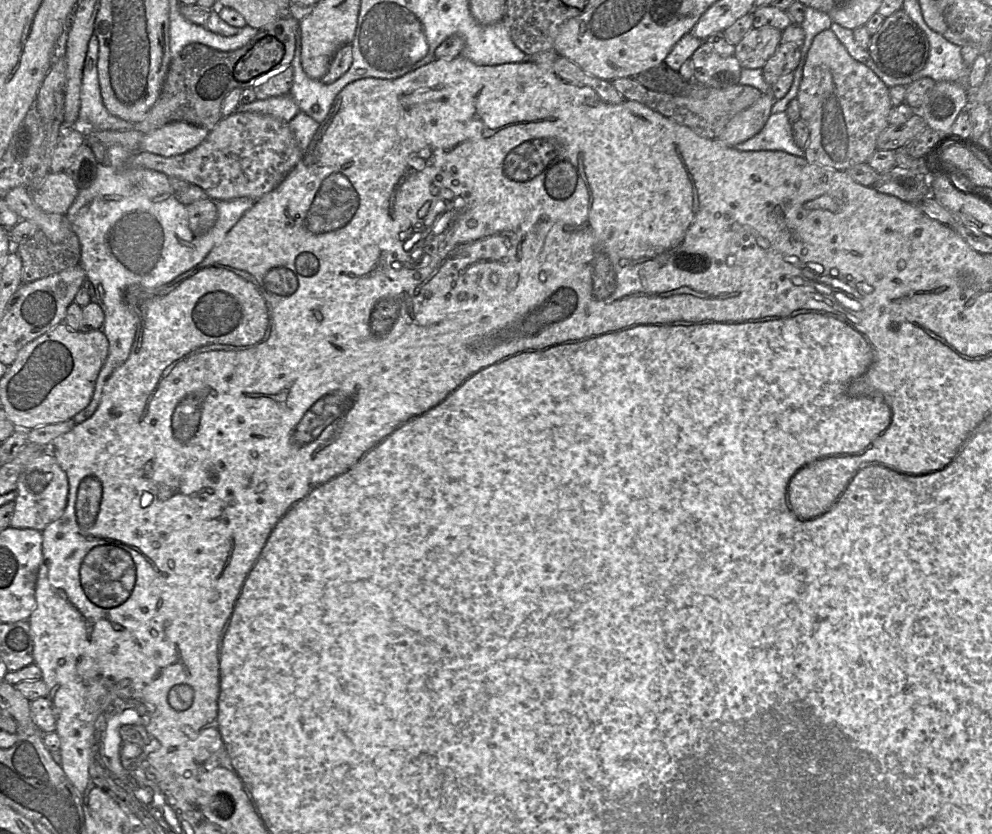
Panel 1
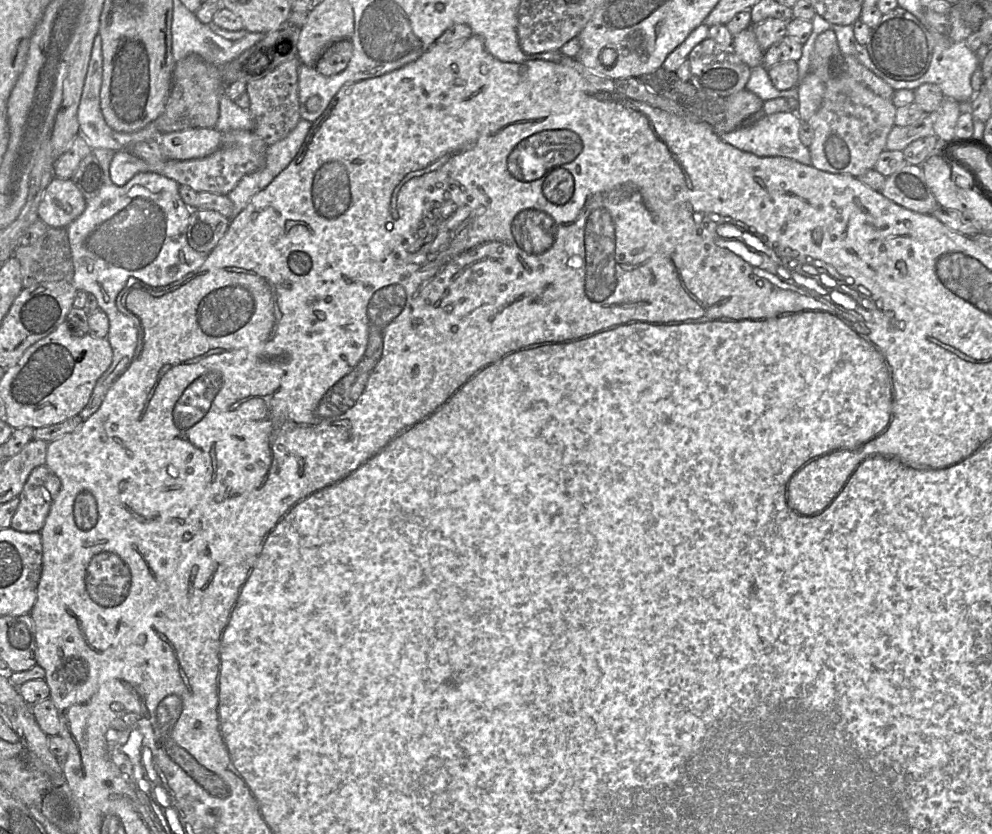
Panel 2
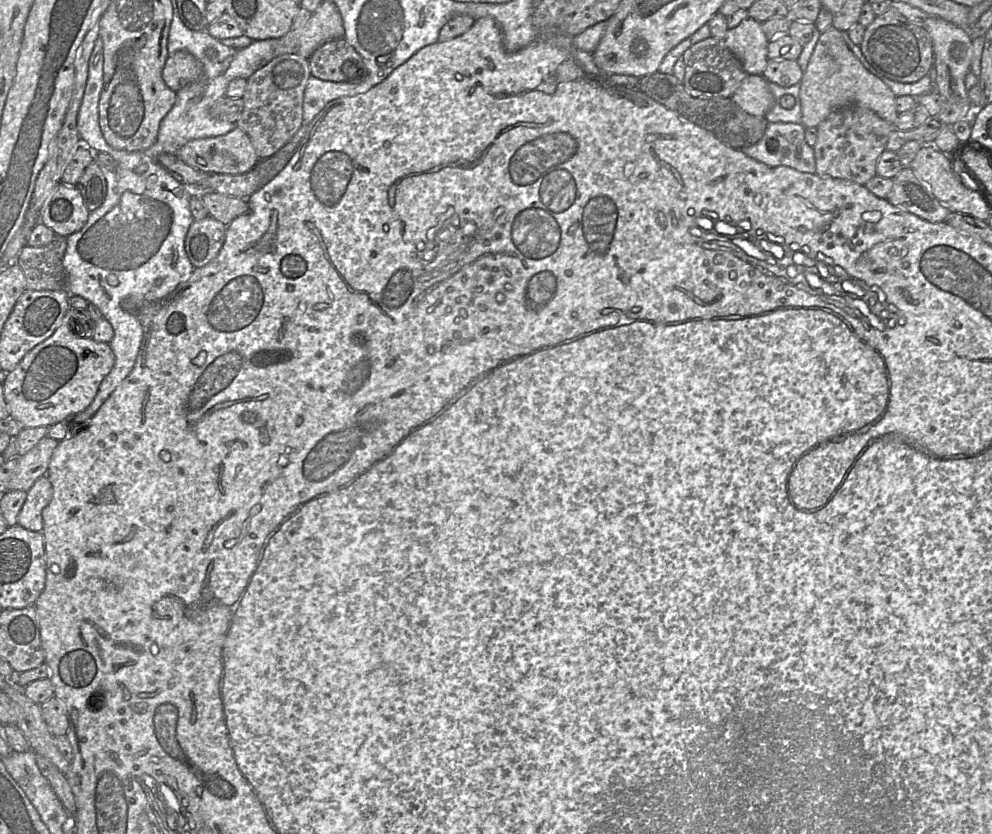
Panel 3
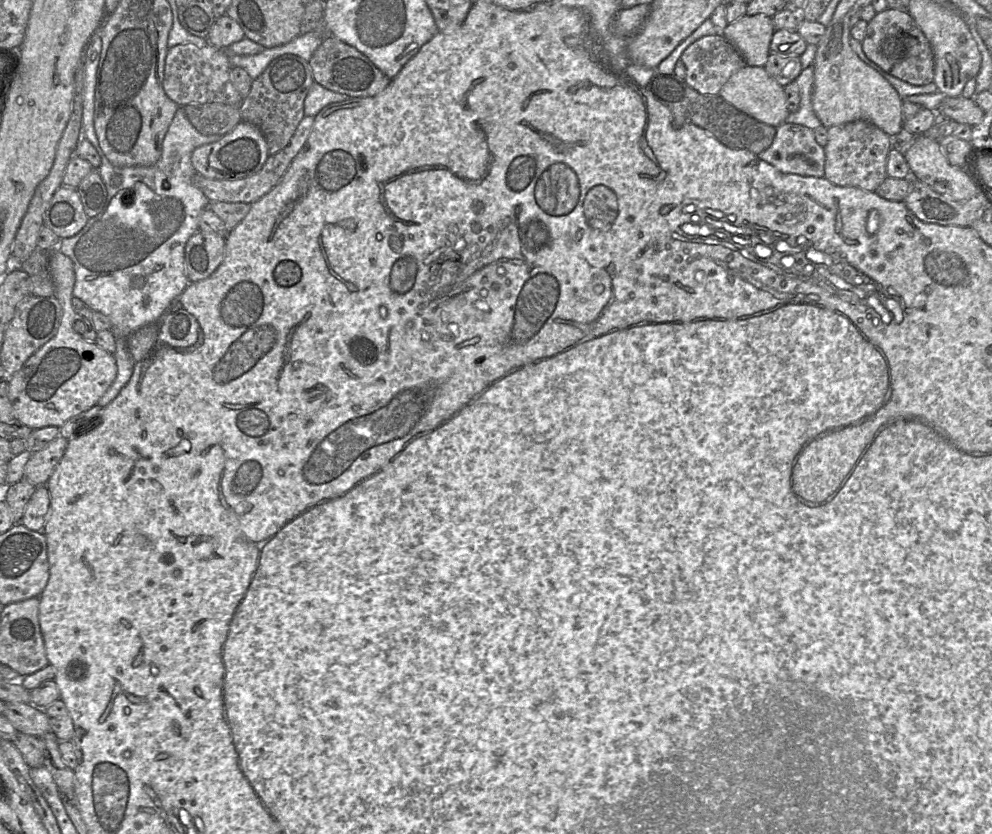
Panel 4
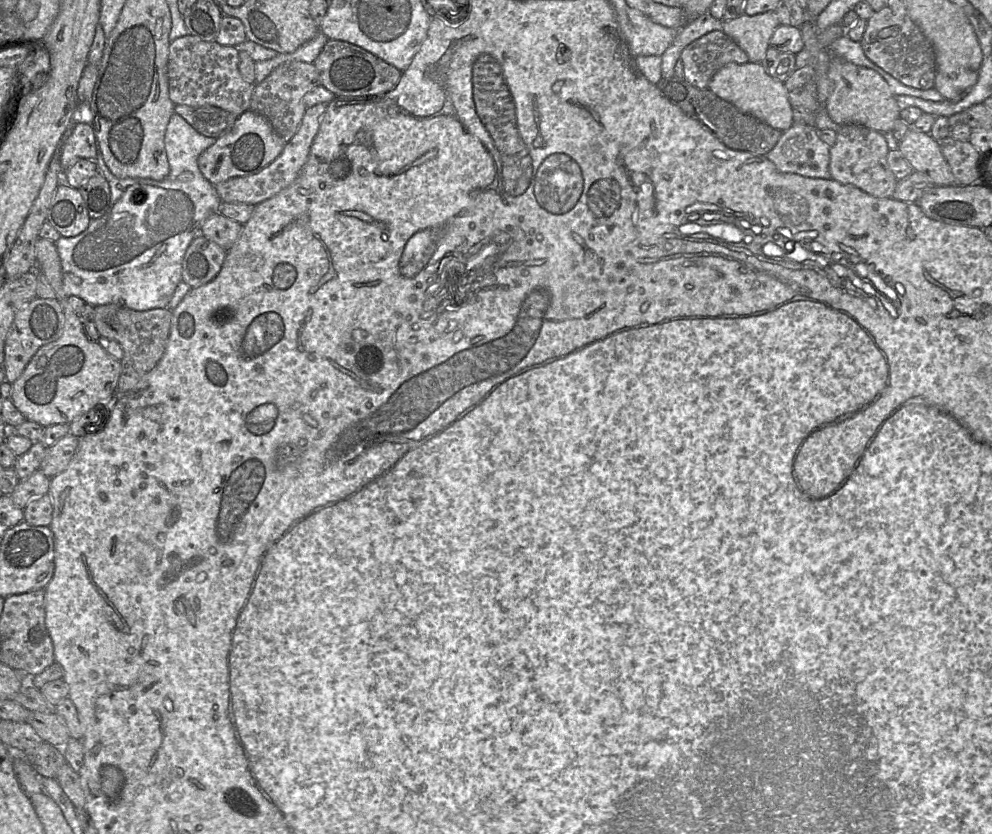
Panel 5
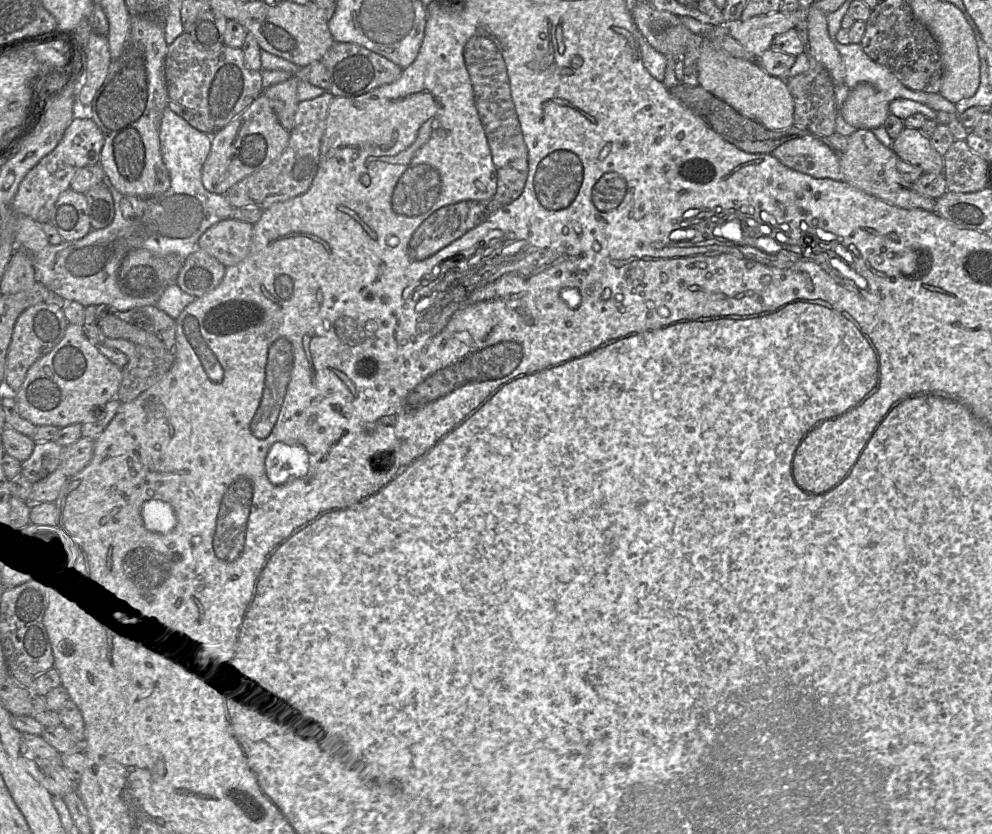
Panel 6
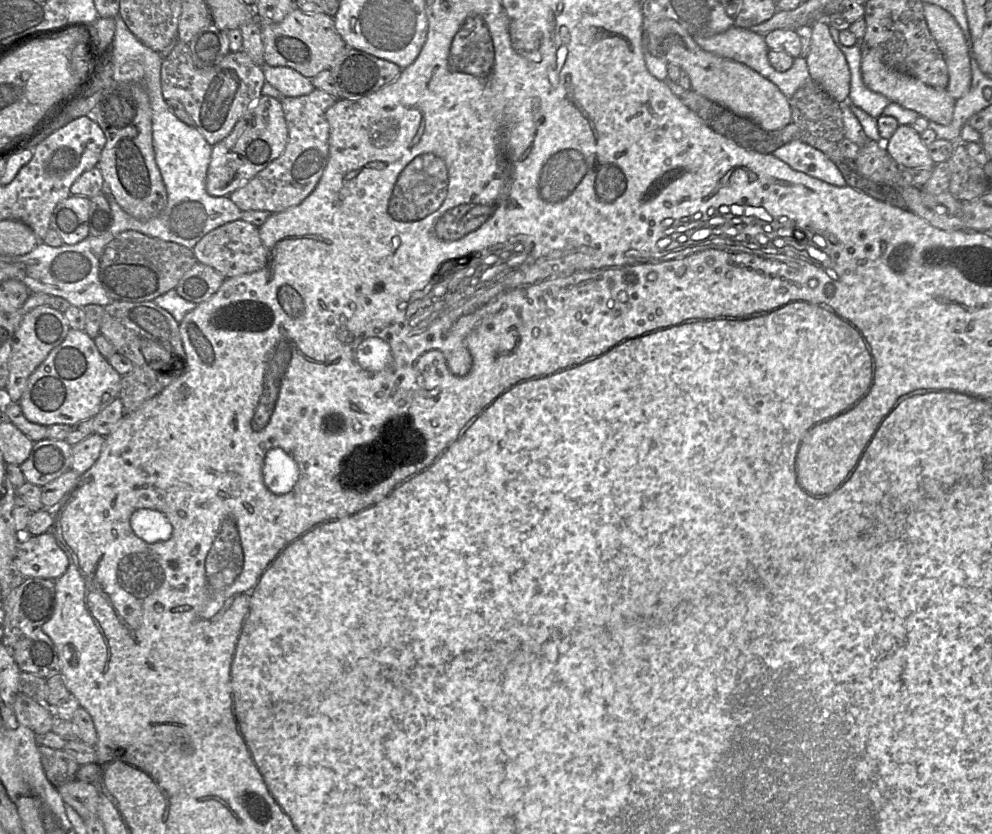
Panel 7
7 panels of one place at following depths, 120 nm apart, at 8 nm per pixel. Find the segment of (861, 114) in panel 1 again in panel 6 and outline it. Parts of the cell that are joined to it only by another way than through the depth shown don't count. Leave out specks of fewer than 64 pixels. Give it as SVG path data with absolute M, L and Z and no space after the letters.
M859 129L848 138L847 149L838 153L840 169L846 183L889 204L904 209L922 209L935 212L937 199L924 196L906 181L897 169L898 157L892 148L884 146L869 129Z

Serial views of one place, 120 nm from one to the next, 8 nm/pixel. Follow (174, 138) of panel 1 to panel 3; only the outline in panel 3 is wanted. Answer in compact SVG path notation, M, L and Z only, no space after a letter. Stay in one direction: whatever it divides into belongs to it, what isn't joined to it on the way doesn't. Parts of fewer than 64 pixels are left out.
M238 126L225 135L191 140L176 155L187 165L203 172L229 175L245 174L260 160L250 138Z

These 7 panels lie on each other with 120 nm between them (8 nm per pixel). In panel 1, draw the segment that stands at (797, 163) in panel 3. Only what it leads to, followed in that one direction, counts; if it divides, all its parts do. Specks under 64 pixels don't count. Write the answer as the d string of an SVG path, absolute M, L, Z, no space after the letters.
M785 111L772 113L756 135L734 148L739 151L784 151L804 157L804 150L793 139L792 124Z

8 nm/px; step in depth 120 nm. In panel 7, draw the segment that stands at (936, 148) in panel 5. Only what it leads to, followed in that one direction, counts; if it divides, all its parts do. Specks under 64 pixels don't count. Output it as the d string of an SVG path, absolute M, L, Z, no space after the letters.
M899 125L891 138L883 143L891 158L902 168L933 168L935 165L928 153L928 147L911 125Z

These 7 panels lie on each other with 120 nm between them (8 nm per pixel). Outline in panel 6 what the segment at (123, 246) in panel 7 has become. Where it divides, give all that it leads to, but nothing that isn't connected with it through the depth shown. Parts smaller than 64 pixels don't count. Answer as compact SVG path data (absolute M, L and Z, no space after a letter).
M146 249L133 250L124 258L117 271L118 285L124 294L132 297L161 295L168 286L176 283L186 259L178 254L157 255Z

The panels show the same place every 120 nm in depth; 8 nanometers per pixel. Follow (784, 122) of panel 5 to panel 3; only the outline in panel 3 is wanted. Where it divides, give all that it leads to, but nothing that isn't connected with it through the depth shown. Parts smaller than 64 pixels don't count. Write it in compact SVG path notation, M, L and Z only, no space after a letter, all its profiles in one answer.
M747 75L730 98L742 111L757 117L764 117L776 102L763 75Z

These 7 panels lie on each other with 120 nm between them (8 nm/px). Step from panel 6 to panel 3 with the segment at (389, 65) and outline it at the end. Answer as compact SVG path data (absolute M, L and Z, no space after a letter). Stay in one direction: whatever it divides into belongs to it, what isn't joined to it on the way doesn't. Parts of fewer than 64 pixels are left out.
M344 38L321 44L310 56L311 75L325 81L359 84L368 76L361 55Z

